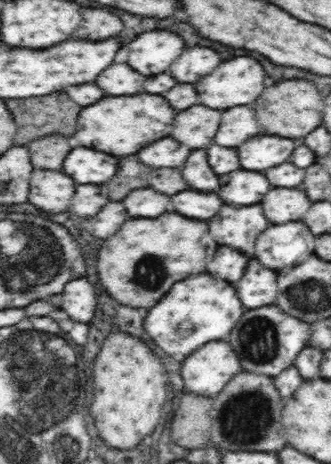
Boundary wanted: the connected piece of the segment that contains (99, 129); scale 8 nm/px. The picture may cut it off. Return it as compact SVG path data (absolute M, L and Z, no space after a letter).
M142 93L130 97L104 97L80 111L74 139L84 147L92 147L110 155L132 155L148 143L170 135L174 117L176 113L160 95Z

